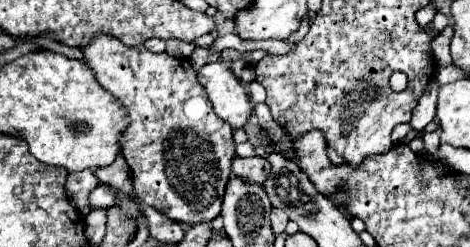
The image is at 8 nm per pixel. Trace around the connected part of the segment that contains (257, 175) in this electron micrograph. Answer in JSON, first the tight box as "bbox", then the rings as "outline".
{"bbox":[232,156,270,184],"outline":[[[254,156],[254,158],[234,158],[232,162],[232,174],[244,178],[250,184],[264,184],[266,176],[270,174],[270,162],[266,158]]]}

